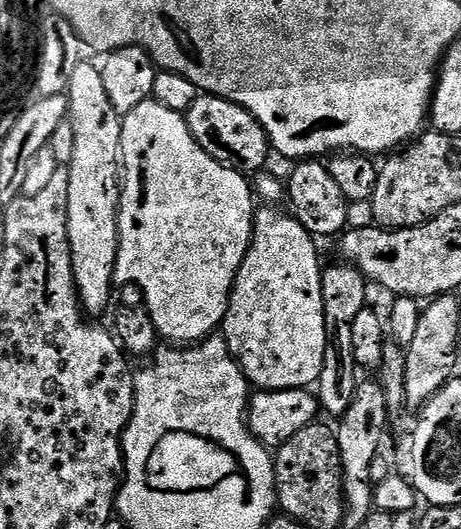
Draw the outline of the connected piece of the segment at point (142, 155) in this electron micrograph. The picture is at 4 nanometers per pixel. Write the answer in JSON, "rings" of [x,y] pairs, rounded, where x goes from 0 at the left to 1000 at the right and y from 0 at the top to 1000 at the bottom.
{"rings":[[[334,187],[306,195],[297,202],[289,202],[289,210],[280,210],[267,221],[267,253],[262,255],[262,355],[258,361],[258,473],[254,474],[254,497],[249,499],[249,529],[260,541],[271,537],[295,537],[312,554],[312,565],[321,580],[321,588],[328,592],[330,609],[343,622],[343,635],[358,641],[364,637],[364,647],[371,648],[430,648],[434,645],[447,645],[451,637],[460,635],[482,616],[488,595],[492,594],[492,582],[497,580],[497,565],[501,563],[501,552],[505,550],[505,535],[514,527],[514,512],[523,505],[523,497],[531,490],[531,482],[540,474],[544,465],[544,439],[553,427],[553,399],[557,393],[555,374],[549,371],[549,350],[542,340],[529,329],[505,323],[497,316],[488,316],[479,308],[471,308],[471,301],[462,301],[443,285],[438,278],[427,270],[427,263],[419,263],[419,255],[410,248],[406,238],[406,223],[399,216],[384,210],[367,210],[367,202],[349,202],[349,195],[341,195]]]}

